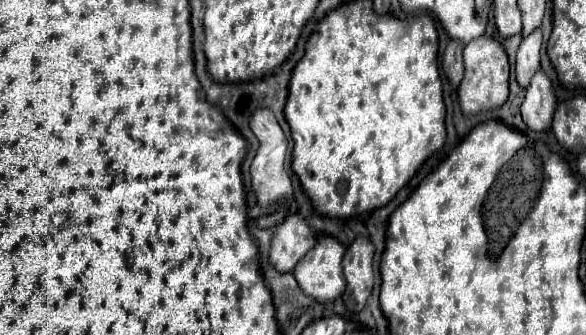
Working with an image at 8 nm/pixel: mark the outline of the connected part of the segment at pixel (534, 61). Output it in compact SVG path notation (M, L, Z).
M542 27L526 35L516 53L516 79L522 87L528 87L532 75L540 69L540 43L542 43Z

